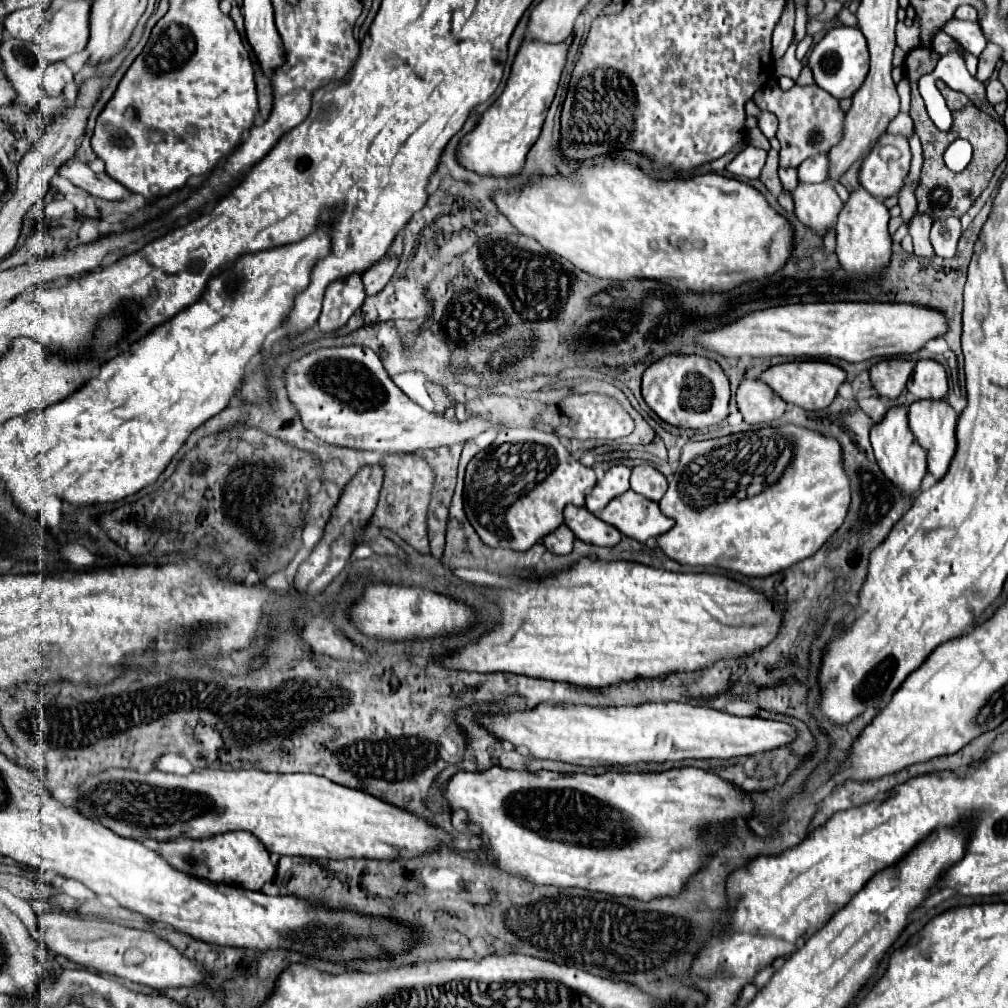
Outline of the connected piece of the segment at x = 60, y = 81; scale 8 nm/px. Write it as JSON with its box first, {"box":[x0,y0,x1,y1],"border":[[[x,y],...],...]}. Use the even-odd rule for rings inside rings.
{"box":[43,62,73,96],"border":[[[53,62],[45,70],[43,88],[49,96],[59,96],[63,92],[65,84],[71,80],[73,80],[73,72],[67,68],[67,64],[65,62]]]}

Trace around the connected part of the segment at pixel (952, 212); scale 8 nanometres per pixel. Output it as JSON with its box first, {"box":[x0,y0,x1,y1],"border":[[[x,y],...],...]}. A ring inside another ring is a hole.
{"box":[905,48,1007,220],"border":[[[915,48],[907,54],[905,58],[905,76],[909,78],[911,84],[911,118],[915,122],[915,134],[921,140],[923,146],[923,154],[925,154],[925,162],[923,162],[923,172],[921,172],[921,182],[915,190],[917,196],[917,210],[921,214],[929,214],[933,220],[935,218],[949,218],[949,216],[957,216],[961,218],[971,206],[973,202],[981,196],[981,192],[987,188],[989,180],[993,178],[995,168],[1003,162],[1005,154],[1007,154],[1007,130],[1001,122],[993,120],[991,116],[987,116],[985,112],[977,110],[973,106],[973,102],[969,98],[965,98],[965,94],[949,90],[949,86],[945,86],[945,82],[937,80],[937,88],[943,94],[943,98],[947,100],[947,106],[953,114],[953,126],[949,132],[941,132],[931,118],[927,116],[927,110],[923,106],[923,98],[917,90],[917,82],[923,74],[929,74],[935,64],[939,60],[939,54],[929,50],[929,48]],[[955,138],[963,138],[967,142],[971,142],[973,146],[973,160],[969,162],[969,166],[963,172],[951,172],[949,168],[945,168],[943,162],[943,152],[947,150],[947,146],[955,140]]]}

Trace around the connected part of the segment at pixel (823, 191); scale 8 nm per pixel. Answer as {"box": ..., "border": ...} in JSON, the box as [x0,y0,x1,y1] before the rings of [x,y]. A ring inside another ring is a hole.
{"box":[793,182,843,236],"border":[[[829,182],[801,184],[793,190],[795,216],[819,236],[825,236],[835,228],[837,214],[843,208],[841,198]]]}

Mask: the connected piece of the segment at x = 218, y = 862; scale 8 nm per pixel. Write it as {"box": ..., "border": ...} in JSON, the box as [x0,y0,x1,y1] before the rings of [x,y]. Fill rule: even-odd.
{"box":[159,832,277,890],"border":[[[225,832],[205,840],[191,840],[191,838],[177,838],[175,842],[161,842],[159,854],[177,870],[185,874],[205,878],[211,882],[225,882],[225,884],[239,884],[247,890],[261,890],[265,882],[275,878],[277,868],[273,866],[269,852],[265,846],[249,832]]]}

